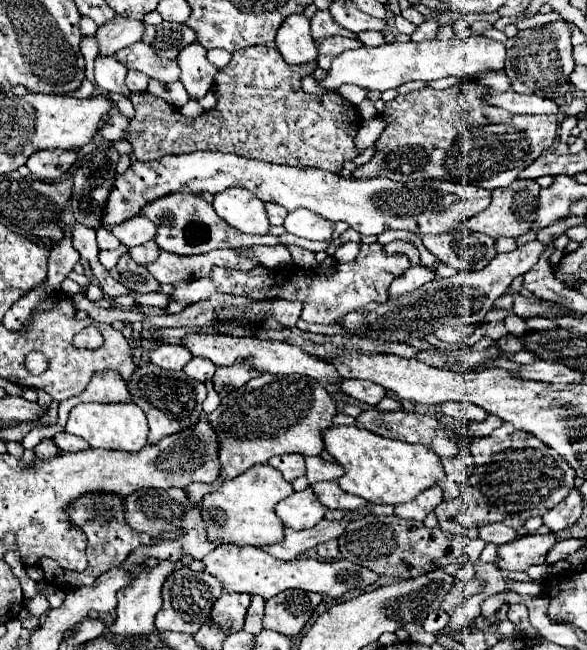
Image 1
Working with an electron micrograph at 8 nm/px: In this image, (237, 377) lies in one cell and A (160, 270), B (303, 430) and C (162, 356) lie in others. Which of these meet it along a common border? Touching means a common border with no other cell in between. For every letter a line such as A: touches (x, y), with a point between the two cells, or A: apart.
A: apart
B: touches (246, 382)
C: apart

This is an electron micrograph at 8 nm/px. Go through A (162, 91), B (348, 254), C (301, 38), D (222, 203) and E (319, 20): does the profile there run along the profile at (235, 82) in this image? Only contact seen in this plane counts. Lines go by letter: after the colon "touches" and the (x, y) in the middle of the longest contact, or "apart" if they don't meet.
A: touches (162, 100)
B: apart
C: touches (292, 64)
D: apart
E: apart

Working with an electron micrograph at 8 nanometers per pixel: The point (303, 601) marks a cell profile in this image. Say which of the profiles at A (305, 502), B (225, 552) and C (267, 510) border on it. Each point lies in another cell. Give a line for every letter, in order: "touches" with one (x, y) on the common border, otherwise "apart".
A: apart
B: touches (293, 589)
C: apart

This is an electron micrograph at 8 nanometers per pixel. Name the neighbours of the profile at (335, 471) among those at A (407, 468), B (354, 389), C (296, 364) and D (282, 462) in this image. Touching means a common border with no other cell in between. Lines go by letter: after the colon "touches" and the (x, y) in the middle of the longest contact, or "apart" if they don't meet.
A: touches (344, 469)
B: apart
C: apart
D: touches (304, 465)

